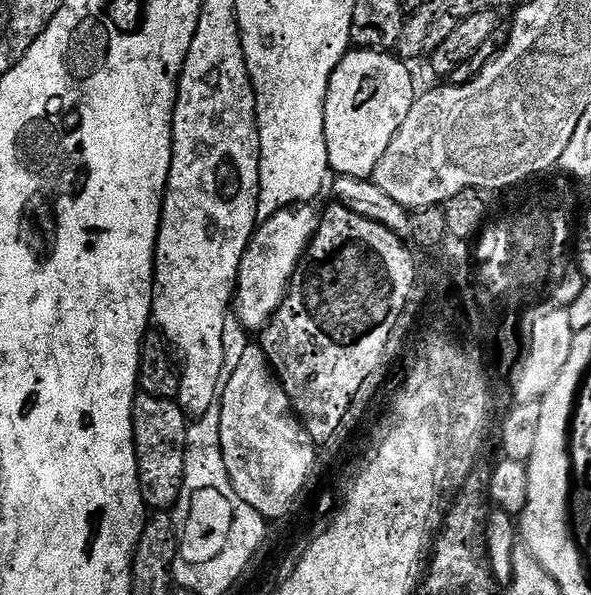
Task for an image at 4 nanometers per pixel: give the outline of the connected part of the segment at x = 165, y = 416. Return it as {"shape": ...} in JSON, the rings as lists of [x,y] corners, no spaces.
{"shape":[[[143,393],[137,394],[132,406],[132,428],[134,429],[134,441],[136,442],[136,464],[140,474],[140,492],[145,504],[153,512],[164,513],[176,502],[181,502],[184,489],[184,454],[188,448],[189,416],[179,405],[179,402],[163,399],[162,397],[150,397]]]}

